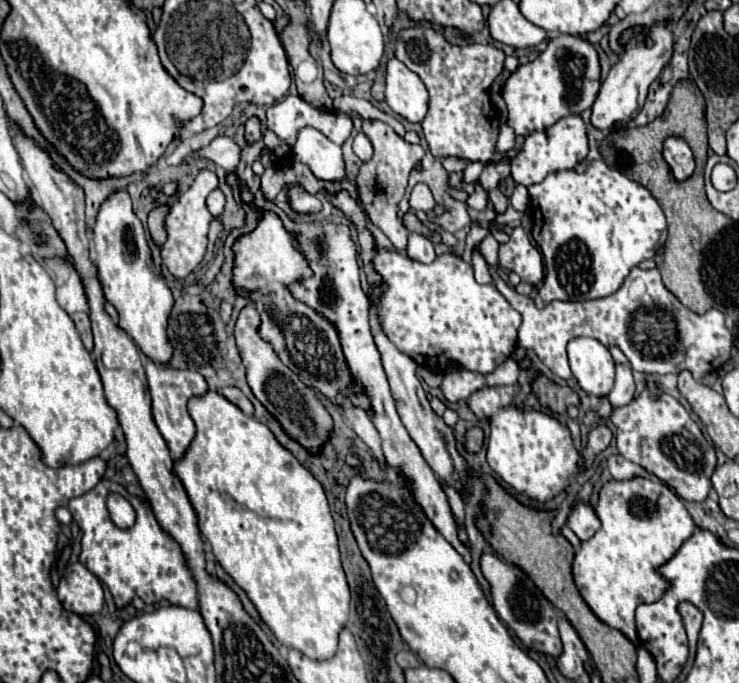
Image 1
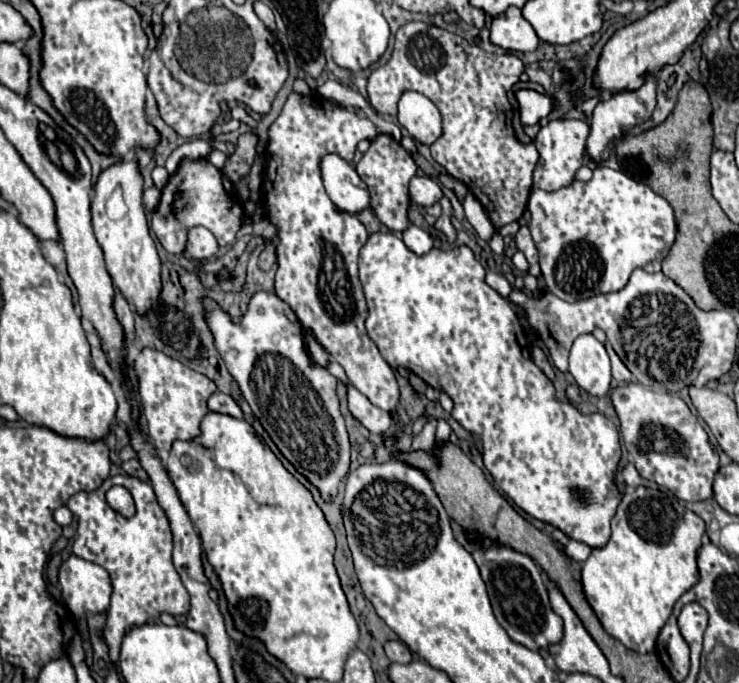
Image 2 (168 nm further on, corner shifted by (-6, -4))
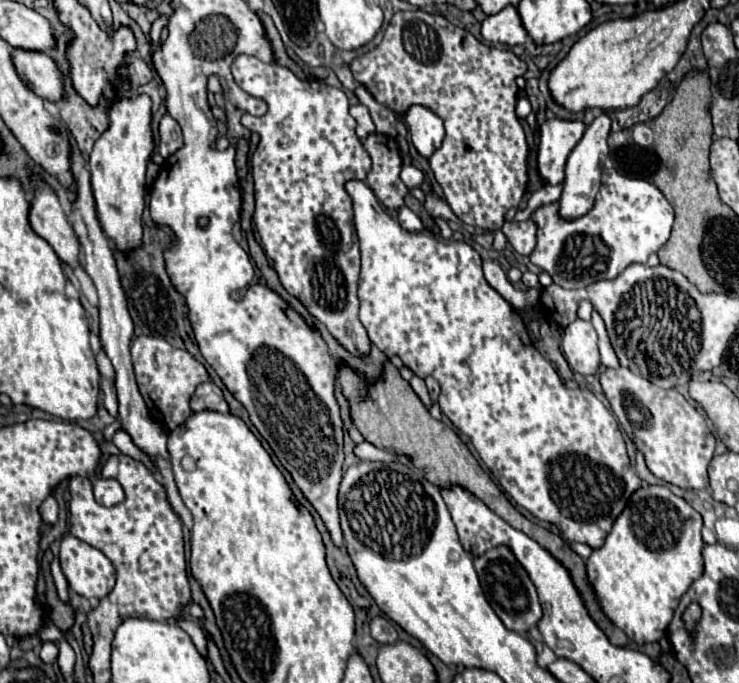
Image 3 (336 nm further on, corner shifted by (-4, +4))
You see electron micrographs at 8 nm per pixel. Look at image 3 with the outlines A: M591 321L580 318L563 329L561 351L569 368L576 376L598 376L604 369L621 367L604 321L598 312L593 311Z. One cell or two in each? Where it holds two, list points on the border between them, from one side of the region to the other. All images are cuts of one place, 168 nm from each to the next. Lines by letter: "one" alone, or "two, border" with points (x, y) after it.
A: two, border (591, 321), (597, 335), (598, 353), (603, 367)

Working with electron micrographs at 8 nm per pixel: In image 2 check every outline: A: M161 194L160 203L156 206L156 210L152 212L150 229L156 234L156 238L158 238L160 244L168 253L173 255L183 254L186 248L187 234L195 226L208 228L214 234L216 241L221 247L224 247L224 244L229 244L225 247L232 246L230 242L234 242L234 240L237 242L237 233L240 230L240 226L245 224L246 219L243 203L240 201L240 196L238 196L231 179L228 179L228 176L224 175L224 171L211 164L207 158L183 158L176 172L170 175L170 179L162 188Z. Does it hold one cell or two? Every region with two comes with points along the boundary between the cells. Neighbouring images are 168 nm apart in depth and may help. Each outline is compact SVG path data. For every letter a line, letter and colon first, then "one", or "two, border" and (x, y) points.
A: one

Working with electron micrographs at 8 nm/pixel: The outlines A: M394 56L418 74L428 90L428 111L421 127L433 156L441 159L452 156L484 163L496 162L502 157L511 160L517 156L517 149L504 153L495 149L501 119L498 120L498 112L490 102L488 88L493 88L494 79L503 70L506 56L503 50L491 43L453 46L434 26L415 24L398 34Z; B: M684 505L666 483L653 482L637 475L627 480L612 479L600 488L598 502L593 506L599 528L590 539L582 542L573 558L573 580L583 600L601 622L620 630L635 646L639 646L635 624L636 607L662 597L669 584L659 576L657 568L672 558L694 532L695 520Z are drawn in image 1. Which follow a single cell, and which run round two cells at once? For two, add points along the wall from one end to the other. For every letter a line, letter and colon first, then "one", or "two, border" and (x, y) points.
A: one
B: one

